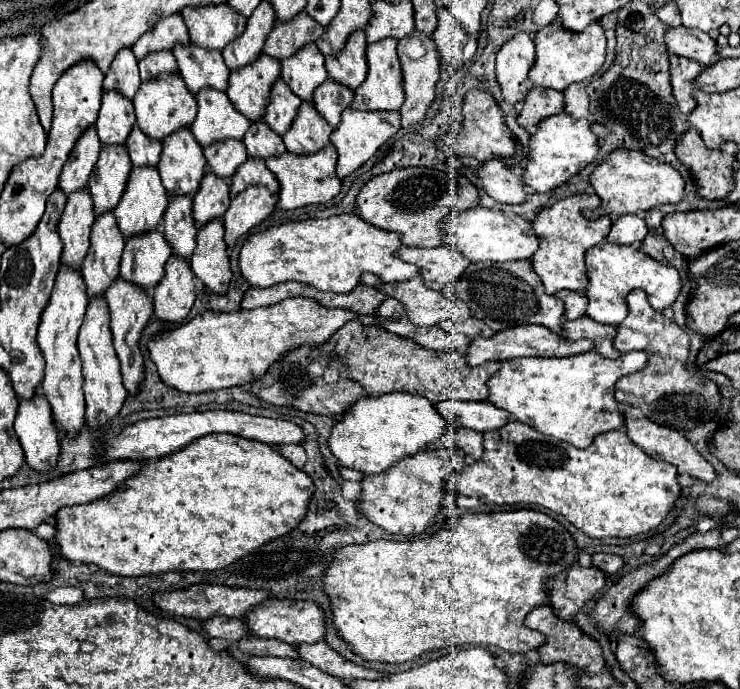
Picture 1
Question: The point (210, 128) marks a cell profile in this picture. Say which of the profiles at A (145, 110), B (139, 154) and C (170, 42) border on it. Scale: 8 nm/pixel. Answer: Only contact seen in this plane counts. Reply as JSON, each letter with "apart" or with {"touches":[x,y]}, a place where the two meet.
{"A":{"touches":[196,112]},"B":"apart","C":"apart"}

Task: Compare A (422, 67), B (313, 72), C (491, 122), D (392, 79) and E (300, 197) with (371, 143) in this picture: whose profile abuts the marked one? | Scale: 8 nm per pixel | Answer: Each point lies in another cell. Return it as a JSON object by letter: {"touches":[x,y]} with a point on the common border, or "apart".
{"A":{"touches":[400,118]},"B":"apart","C":"apart","D":{"touches":[373,110]},"E":{"touches":[336,161]}}

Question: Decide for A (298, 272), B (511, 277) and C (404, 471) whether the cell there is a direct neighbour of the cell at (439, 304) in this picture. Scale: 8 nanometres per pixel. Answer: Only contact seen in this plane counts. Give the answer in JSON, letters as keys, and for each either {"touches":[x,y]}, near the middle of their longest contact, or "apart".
{"A":{"touches":[386,281]},"B":{"touches":[463,302]},"C":"apart"}

